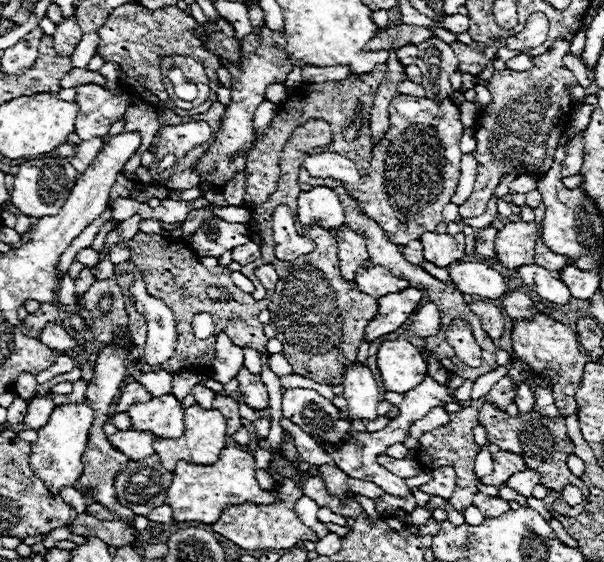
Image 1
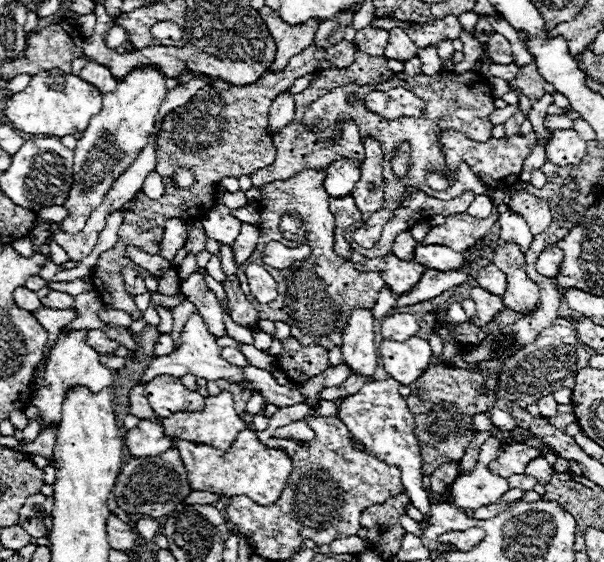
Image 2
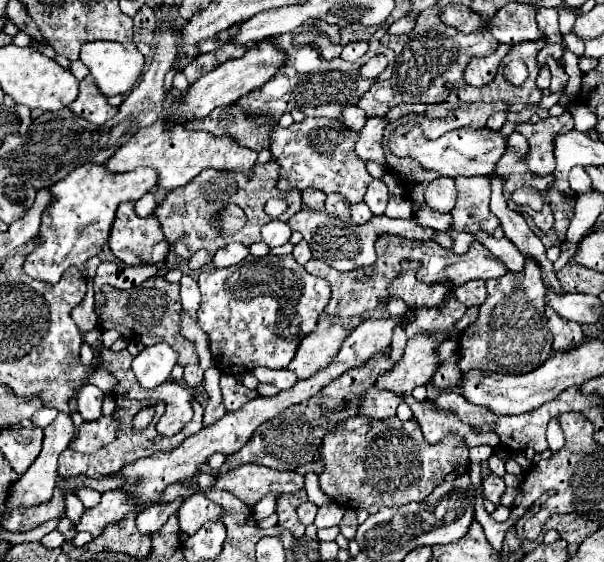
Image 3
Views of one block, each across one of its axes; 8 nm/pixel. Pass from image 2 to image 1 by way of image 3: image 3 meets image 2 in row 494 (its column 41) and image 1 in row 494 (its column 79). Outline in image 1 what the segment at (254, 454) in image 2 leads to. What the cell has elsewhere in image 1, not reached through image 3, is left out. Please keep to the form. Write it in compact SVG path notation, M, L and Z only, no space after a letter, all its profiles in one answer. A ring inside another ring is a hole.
M228 446L222 452L220 460L210 466L180 460L176 464L174 480L166 494L166 504L174 508L176 522L204 522L204 524L214 524L226 506L236 506L244 502L272 504L274 498L258 486L254 474L256 474L254 456L246 452L242 446Z

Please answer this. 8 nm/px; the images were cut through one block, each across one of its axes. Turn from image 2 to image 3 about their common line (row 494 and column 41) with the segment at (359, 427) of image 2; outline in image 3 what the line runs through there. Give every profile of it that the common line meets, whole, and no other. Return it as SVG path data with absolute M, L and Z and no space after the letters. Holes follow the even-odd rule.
M42 408L42 410L38 410L30 420L32 420L32 424L34 424L34 426L44 428L44 426L52 424L52 420L54 420L54 418L56 418L56 410L52 410L52 408Z

